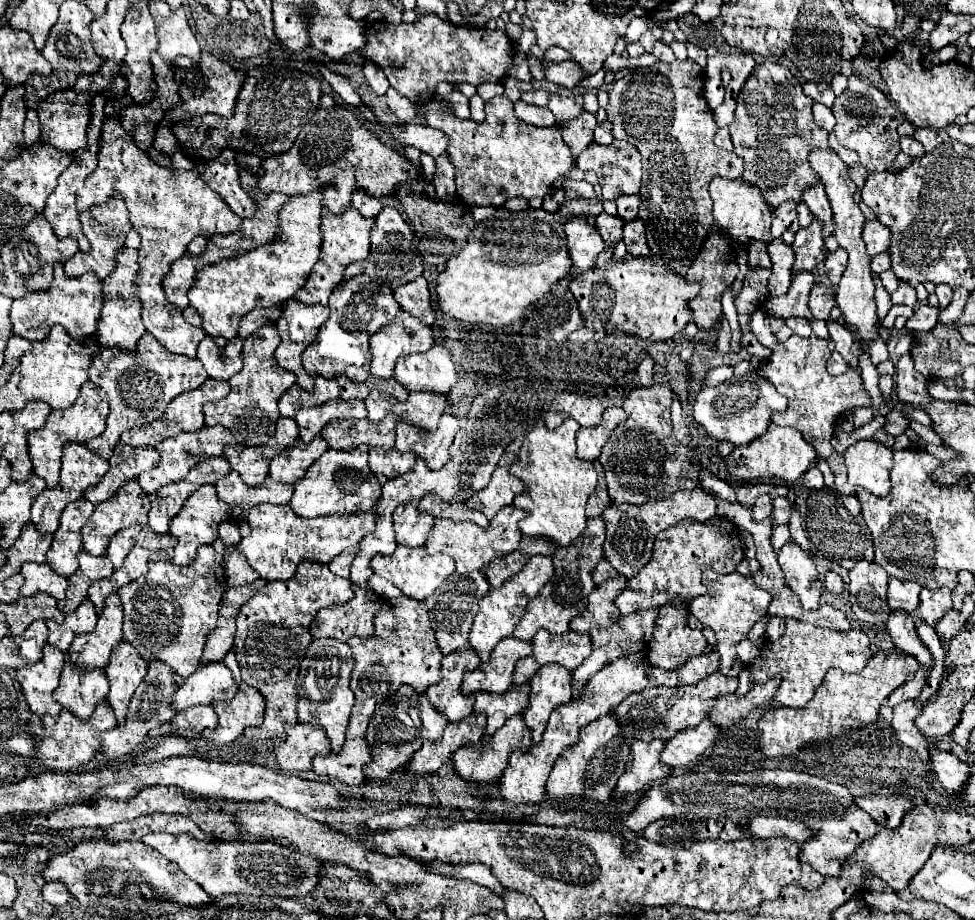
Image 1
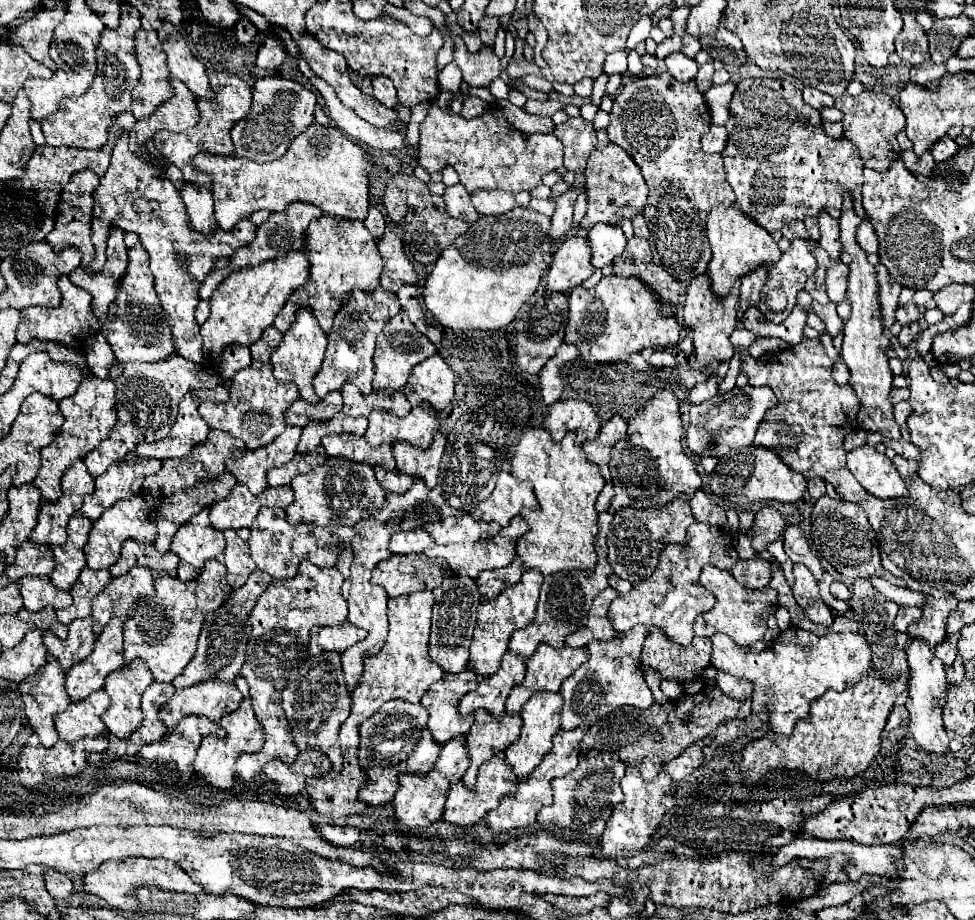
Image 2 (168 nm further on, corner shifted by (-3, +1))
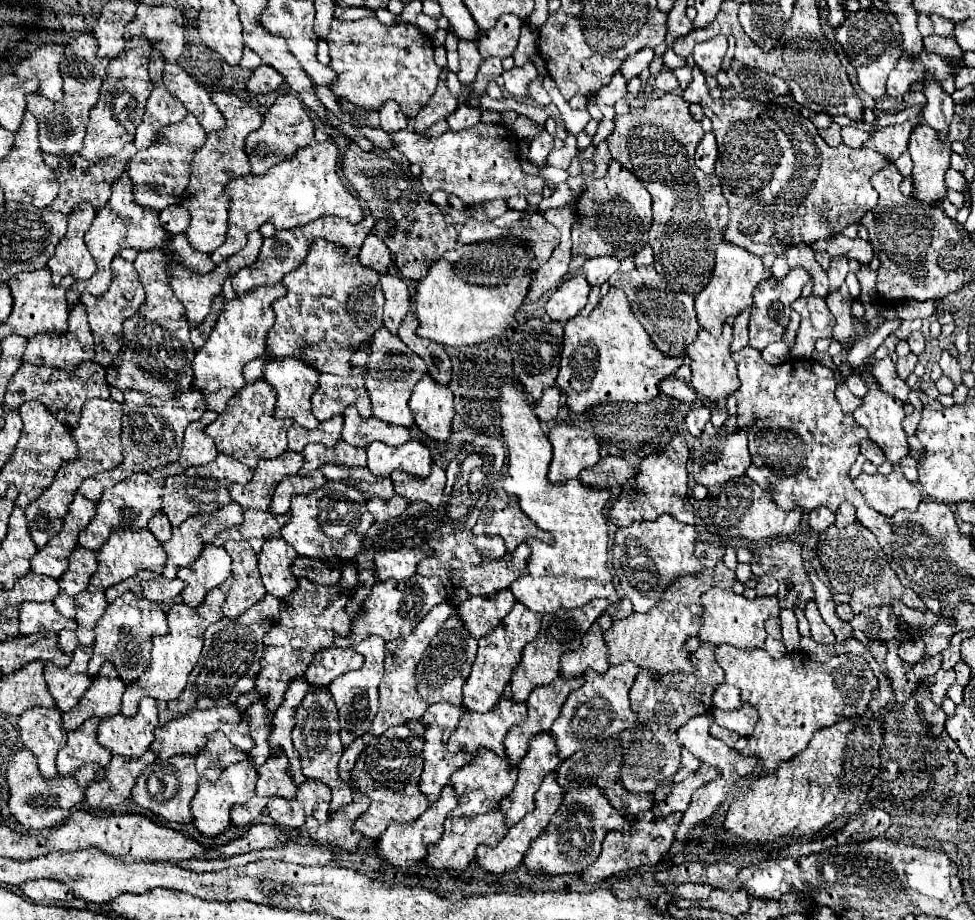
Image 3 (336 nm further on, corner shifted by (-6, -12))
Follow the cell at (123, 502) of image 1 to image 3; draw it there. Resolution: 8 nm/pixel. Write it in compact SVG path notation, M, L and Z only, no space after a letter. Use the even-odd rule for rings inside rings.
M139 529L139 531L115 531L111 533L111 537L105 541L105 545L97 551L97 571L91 575L91 581L89 581L89 591L97 591L97 589L107 589L115 583L121 583L123 579L127 577L135 577L137 571L141 569L151 569L151 571L157 571L161 573L163 567L165 567L165 551L163 551L163 545L155 539L155 535L149 531L149 529Z

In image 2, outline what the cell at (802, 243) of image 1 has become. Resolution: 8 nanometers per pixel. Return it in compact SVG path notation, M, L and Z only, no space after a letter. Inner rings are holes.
M792 240L788 250L780 256L776 264L770 268L770 276L766 278L764 292L772 288L780 288L786 294L798 294L806 280L816 270L816 258L812 256L812 246L806 240Z

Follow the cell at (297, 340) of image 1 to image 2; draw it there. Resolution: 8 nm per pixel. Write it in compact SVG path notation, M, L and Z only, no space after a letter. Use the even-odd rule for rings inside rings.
M296 312L296 324L292 324L292 328L284 334L282 342L272 350L274 378L280 382L296 384L300 398L310 404L316 404L320 398L316 396L316 392L312 388L312 380L320 372L326 344L328 344L328 340L326 340L324 332L320 332L320 324L316 324L316 318L312 316L312 312Z

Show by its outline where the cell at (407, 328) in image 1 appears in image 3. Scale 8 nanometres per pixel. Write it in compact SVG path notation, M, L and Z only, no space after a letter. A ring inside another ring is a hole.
M381 327L375 337L371 339L371 353L369 353L369 363L367 363L367 375L365 375L365 387L369 389L371 405L373 405L373 417L393 423L393 425L403 425L411 427L413 425L413 413L407 405L411 391L415 383L427 373L427 363L419 359L419 355L411 353L403 341L399 341L397 335L387 333L385 327Z

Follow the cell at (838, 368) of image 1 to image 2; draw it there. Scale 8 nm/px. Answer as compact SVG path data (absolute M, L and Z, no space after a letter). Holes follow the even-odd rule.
M840 360L840 362L836 362L836 364L834 364L834 372L832 372L832 376L834 376L836 384L840 384L840 386L846 386L846 384L848 384L848 378L850 378L848 366L846 366L842 360Z

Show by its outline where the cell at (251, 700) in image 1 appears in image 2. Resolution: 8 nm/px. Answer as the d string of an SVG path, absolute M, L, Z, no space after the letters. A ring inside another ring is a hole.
M242 706L236 712L224 716L224 720L220 720L220 726L228 732L228 736L222 740L214 738L214 736L208 736L202 740L196 760L194 760L194 772L202 778L204 786L208 786L212 790L230 790L236 782L234 764L236 764L238 756L244 752L258 752L262 748L264 732L260 732L260 724L256 724L256 716L248 706Z

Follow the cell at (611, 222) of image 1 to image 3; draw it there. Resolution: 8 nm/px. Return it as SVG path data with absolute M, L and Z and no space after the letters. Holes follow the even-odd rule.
M613 255L587 259L583 265L583 271L591 285L603 285L615 271L619 271L619 259Z

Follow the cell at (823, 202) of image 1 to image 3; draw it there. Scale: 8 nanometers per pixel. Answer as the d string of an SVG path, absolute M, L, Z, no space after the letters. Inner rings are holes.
M833 257L831 259L831 265L829 265L829 285L831 285L831 291L839 289L841 283L845 281L845 275L849 271L859 271L863 265L859 261L847 261L845 257Z

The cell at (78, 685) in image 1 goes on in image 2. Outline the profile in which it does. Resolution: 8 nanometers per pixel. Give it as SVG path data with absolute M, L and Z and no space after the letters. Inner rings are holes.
M100 690L82 700L80 704L70 704L64 714L56 716L56 732L68 744L84 736L104 736L106 728L100 716L106 710L108 710L108 694Z

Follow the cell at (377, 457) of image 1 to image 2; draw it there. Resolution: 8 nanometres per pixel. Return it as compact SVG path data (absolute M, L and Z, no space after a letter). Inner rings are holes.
M374 468L376 472L376 480L378 484L386 490L386 492L396 492L396 494L404 494L414 480L410 476L404 476L402 472L384 472L384 468Z

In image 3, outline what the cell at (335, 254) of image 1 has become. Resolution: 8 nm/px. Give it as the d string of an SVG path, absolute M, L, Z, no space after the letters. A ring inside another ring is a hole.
M315 239L315 245L311 245L303 265L283 277L283 283L287 285L287 295L273 303L275 323L267 333L269 355L297 355L315 365L319 371L347 375L353 349L371 339L383 325L381 315L385 297L379 285L379 273L365 267L359 257L347 257L347 249Z

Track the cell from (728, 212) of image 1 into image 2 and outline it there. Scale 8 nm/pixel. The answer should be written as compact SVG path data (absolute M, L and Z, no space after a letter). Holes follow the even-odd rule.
M736 206L730 208L714 208L708 214L708 234L712 242L712 260L708 264L708 280L712 294L716 298L728 296L734 282L738 278L744 278L746 274L754 272L758 266L770 266L780 258L780 248L772 240L768 232L764 232L758 224L748 220L748 216L742 216L742 212Z

